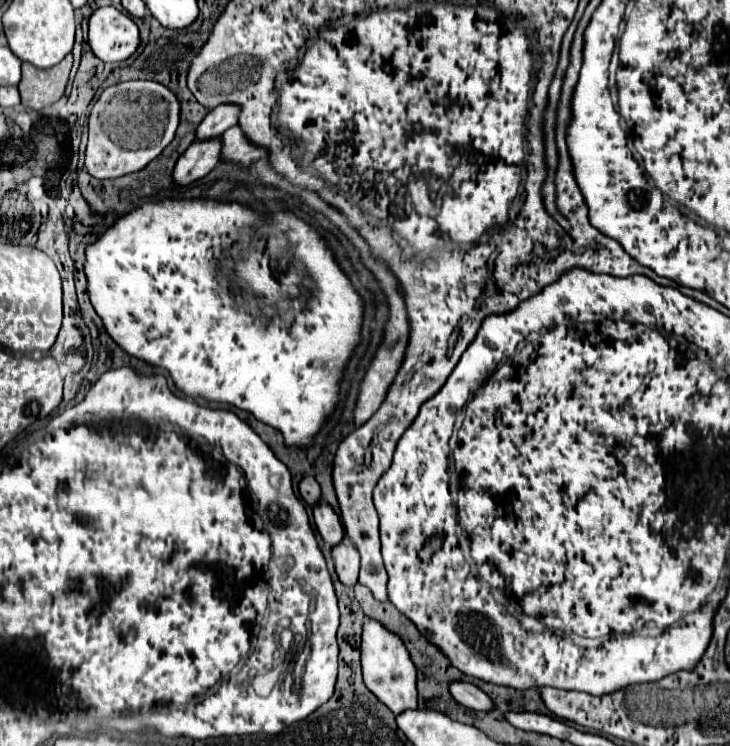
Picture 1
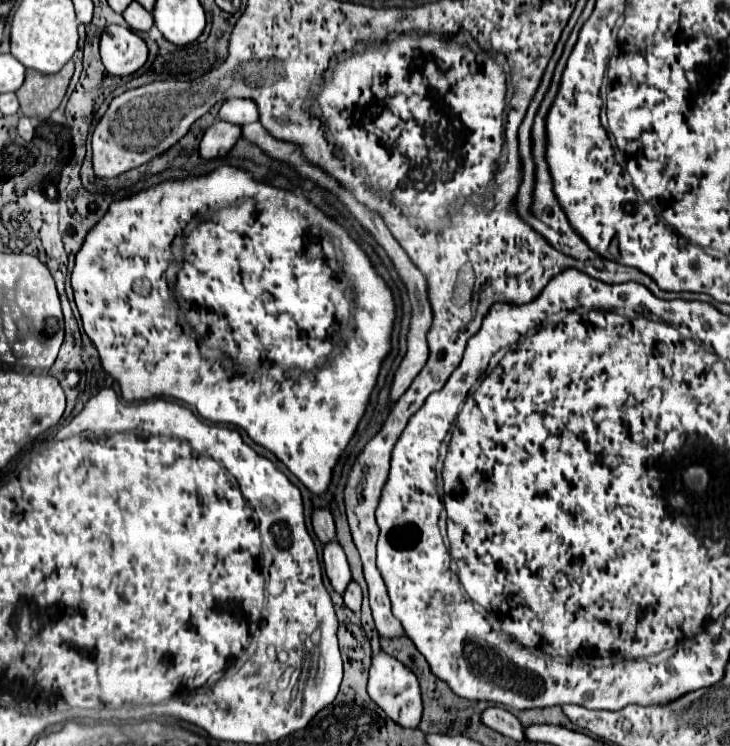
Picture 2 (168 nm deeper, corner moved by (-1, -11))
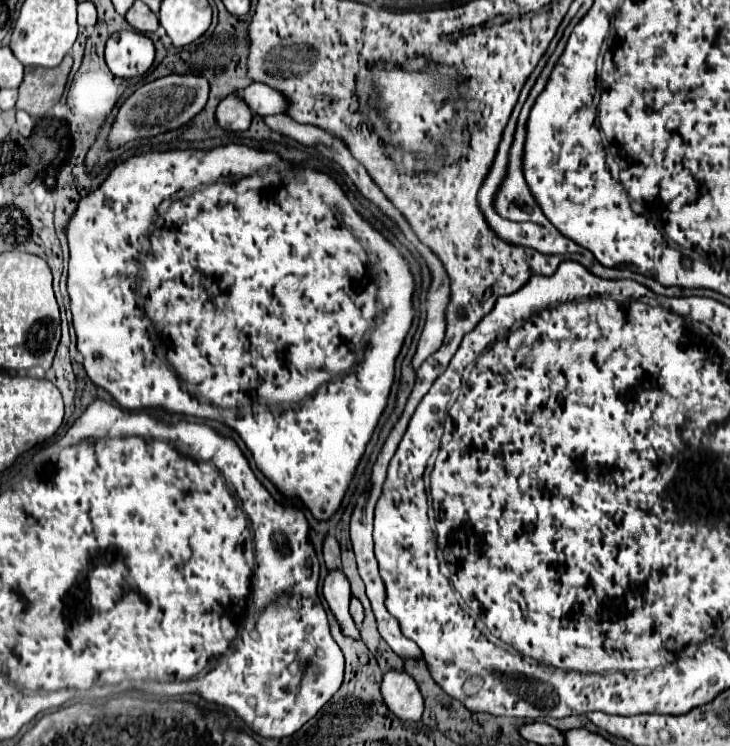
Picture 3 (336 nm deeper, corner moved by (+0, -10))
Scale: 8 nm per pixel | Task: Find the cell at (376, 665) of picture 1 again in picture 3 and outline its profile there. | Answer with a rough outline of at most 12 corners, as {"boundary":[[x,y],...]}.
{"boundary":[[406,671],[382,675],[386,707],[406,721],[420,721],[424,699]]}

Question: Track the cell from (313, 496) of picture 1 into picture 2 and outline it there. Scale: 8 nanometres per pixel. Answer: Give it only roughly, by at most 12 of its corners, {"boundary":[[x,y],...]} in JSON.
{"boundary":[[313,510],[313,532],[321,544],[335,540],[329,510]]}

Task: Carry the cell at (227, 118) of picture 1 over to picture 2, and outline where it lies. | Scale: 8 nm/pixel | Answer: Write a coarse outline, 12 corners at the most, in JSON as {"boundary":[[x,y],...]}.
{"boundary":[[231,98],[221,106],[221,120],[249,124],[259,120],[253,100]]}

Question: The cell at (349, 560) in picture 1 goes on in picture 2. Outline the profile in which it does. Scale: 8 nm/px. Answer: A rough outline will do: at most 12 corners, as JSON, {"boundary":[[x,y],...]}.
{"boundary":[[347,586],[343,598],[349,610],[361,612],[361,588]]}

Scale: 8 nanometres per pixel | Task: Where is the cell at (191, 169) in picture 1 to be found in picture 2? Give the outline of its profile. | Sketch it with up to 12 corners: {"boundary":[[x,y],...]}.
{"boundary":[[215,120],[205,130],[203,158],[225,156],[241,126]]}

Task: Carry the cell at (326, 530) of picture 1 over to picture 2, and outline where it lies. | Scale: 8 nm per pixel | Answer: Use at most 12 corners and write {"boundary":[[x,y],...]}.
{"boundary":[[337,540],[325,544],[323,562],[333,590],[351,582],[345,552]]}

